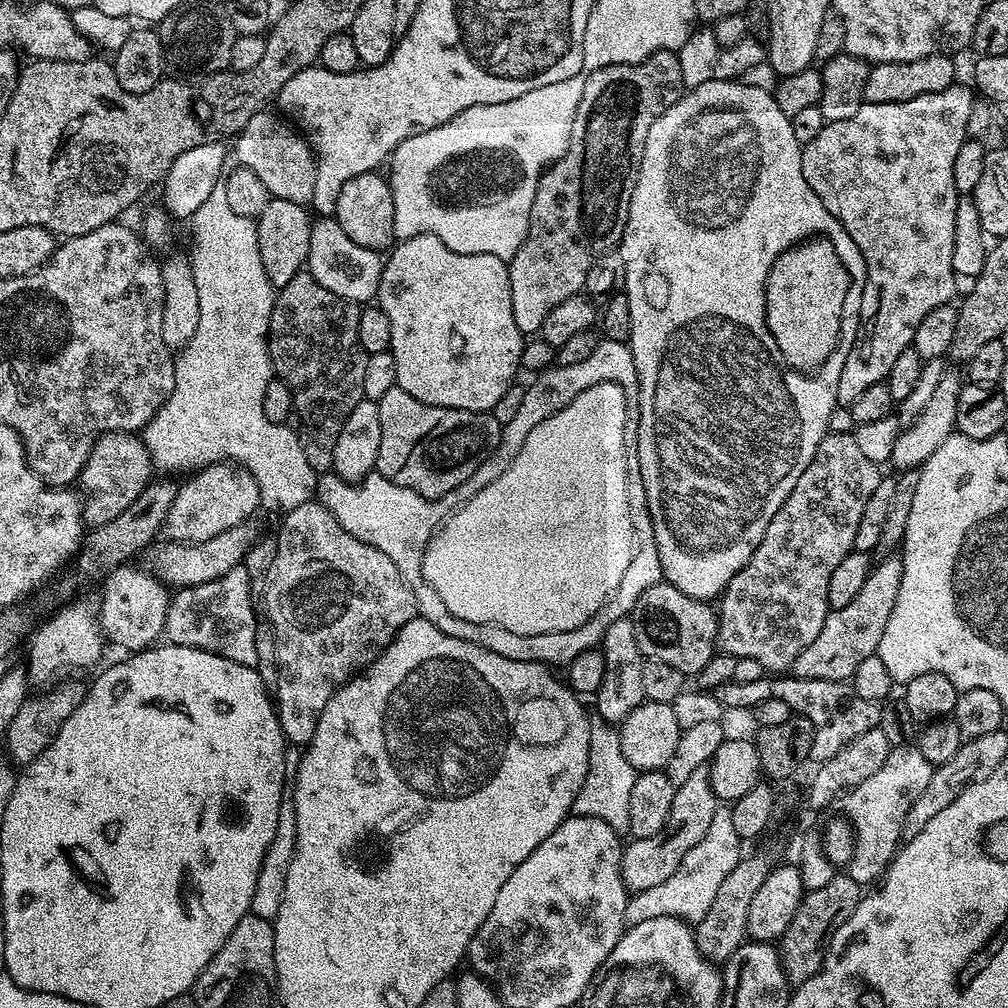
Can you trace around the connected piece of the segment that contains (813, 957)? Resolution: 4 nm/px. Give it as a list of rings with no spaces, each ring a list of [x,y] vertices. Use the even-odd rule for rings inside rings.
[[[833,874],[826,886],[818,886],[813,892],[805,891],[802,902],[798,906],[798,914],[786,926],[786,934],[782,934],[778,941],[780,965],[789,985],[804,984],[824,965],[824,955],[828,953],[828,944],[832,936],[854,914],[858,902],[862,899],[860,884],[852,876]]]

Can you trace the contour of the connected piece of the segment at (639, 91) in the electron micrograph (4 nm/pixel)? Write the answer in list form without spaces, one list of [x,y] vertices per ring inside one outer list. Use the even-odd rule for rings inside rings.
[[[672,50],[655,52],[637,64],[611,64],[599,68],[587,73],[584,81],[586,90],[582,90],[582,102],[578,102],[576,107],[566,154],[542,174],[534,194],[534,206],[530,206],[526,238],[518,254],[507,261],[514,322],[525,334],[539,333],[542,322],[546,322],[546,314],[550,314],[558,302],[581,295],[590,266],[594,266],[599,256],[615,249],[623,241],[630,198],[634,194],[642,150],[646,146],[646,134],[650,134],[650,126],[654,126],[656,119],[680,101],[686,91],[682,66],[677,53]]]

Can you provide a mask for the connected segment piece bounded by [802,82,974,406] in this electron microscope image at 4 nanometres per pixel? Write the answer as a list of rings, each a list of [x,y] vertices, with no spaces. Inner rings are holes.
[[[953,82],[949,88],[938,94],[922,94],[918,98],[910,98],[910,102],[901,104],[866,104],[861,106],[858,114],[841,120],[830,120],[825,123],[824,128],[815,136],[814,142],[803,145],[802,148],[802,174],[806,182],[810,182],[810,190],[822,198],[822,206],[834,214],[834,218],[840,220],[840,225],[854,238],[854,246],[864,259],[866,266],[866,282],[862,290],[862,310],[860,311],[860,333],[856,336],[856,344],[850,350],[846,358],[846,366],[842,366],[842,374],[838,374],[838,394],[836,403],[840,406],[851,406],[854,398],[860,397],[869,386],[882,384],[887,381],[890,369],[902,350],[912,346],[914,330],[922,323],[922,318],[934,310],[934,306],[949,303],[956,292],[958,277],[954,266],[954,210],[958,193],[954,186],[954,157],[958,150],[962,150],[962,142],[969,139],[968,123],[970,122],[970,106],[974,99],[974,92],[971,87],[963,88],[960,82]]]

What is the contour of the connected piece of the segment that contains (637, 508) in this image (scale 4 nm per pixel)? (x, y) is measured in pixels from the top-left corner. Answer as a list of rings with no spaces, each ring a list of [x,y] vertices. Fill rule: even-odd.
[[[601,339],[594,346],[594,354],[585,358],[582,362],[574,362],[574,366],[566,366],[557,363],[551,368],[545,368],[535,377],[531,385],[525,387],[522,406],[518,406],[514,418],[506,422],[500,429],[500,441],[494,446],[494,454],[462,482],[462,486],[455,487],[441,499],[423,498],[417,491],[407,490],[390,482],[383,475],[373,472],[358,485],[352,485],[335,474],[324,474],[317,479],[315,499],[323,508],[329,508],[334,518],[347,533],[354,535],[359,541],[366,542],[382,551],[390,558],[390,562],[398,569],[402,580],[406,582],[414,594],[417,615],[424,620],[429,620],[442,634],[450,634],[450,638],[462,638],[462,642],[474,642],[474,646],[482,646],[482,650],[491,650],[493,654],[499,654],[502,658],[511,658],[514,662],[538,662],[549,666],[566,666],[582,654],[582,650],[590,650],[597,647],[603,640],[606,630],[614,626],[614,622],[625,619],[631,613],[634,602],[642,598],[642,590],[650,590],[650,586],[661,583],[664,571],[662,562],[658,562],[658,546],[654,538],[654,526],[648,513],[646,502],[646,490],[642,486],[642,474],[636,470],[629,475],[626,482],[626,494],[630,502],[630,522],[632,533],[636,536],[636,549],[632,552],[630,566],[626,566],[626,574],[622,574],[622,582],[618,590],[610,599],[602,605],[590,618],[590,622],[582,622],[578,630],[562,630],[554,634],[538,634],[527,636],[526,634],[514,634],[514,630],[506,630],[502,626],[483,624],[482,622],[466,622],[466,618],[454,618],[450,610],[446,610],[442,598],[435,593],[434,588],[425,582],[422,574],[422,558],[425,547],[433,532],[456,510],[461,504],[466,503],[471,496],[482,486],[490,486],[494,478],[499,478],[506,471],[506,466],[514,462],[514,454],[522,450],[522,442],[530,435],[530,430],[538,426],[538,422],[546,422],[550,414],[558,414],[582,390],[590,390],[590,386],[598,386],[602,382],[614,382],[620,384],[626,394],[628,403],[628,417],[626,418],[626,430],[624,431],[624,450],[628,453],[629,465],[635,466],[638,462],[638,418],[640,417],[640,391],[638,390],[638,370],[634,366],[631,347],[623,340]]]

